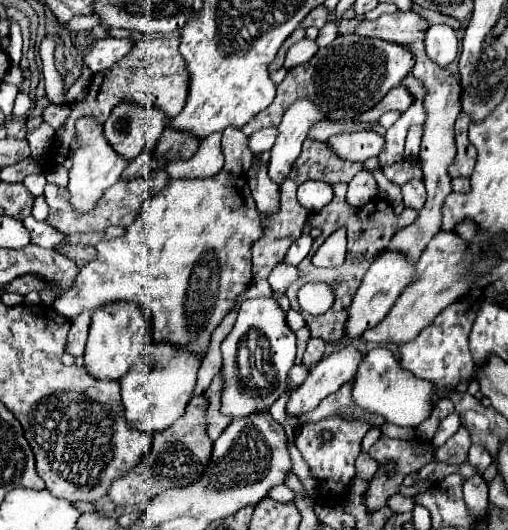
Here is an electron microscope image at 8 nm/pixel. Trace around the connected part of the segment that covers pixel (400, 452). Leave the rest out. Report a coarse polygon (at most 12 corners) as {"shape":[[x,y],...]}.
{"shape":[[381,436],[369,456],[379,464],[365,494],[379,510],[407,474],[435,460],[435,446]]}

